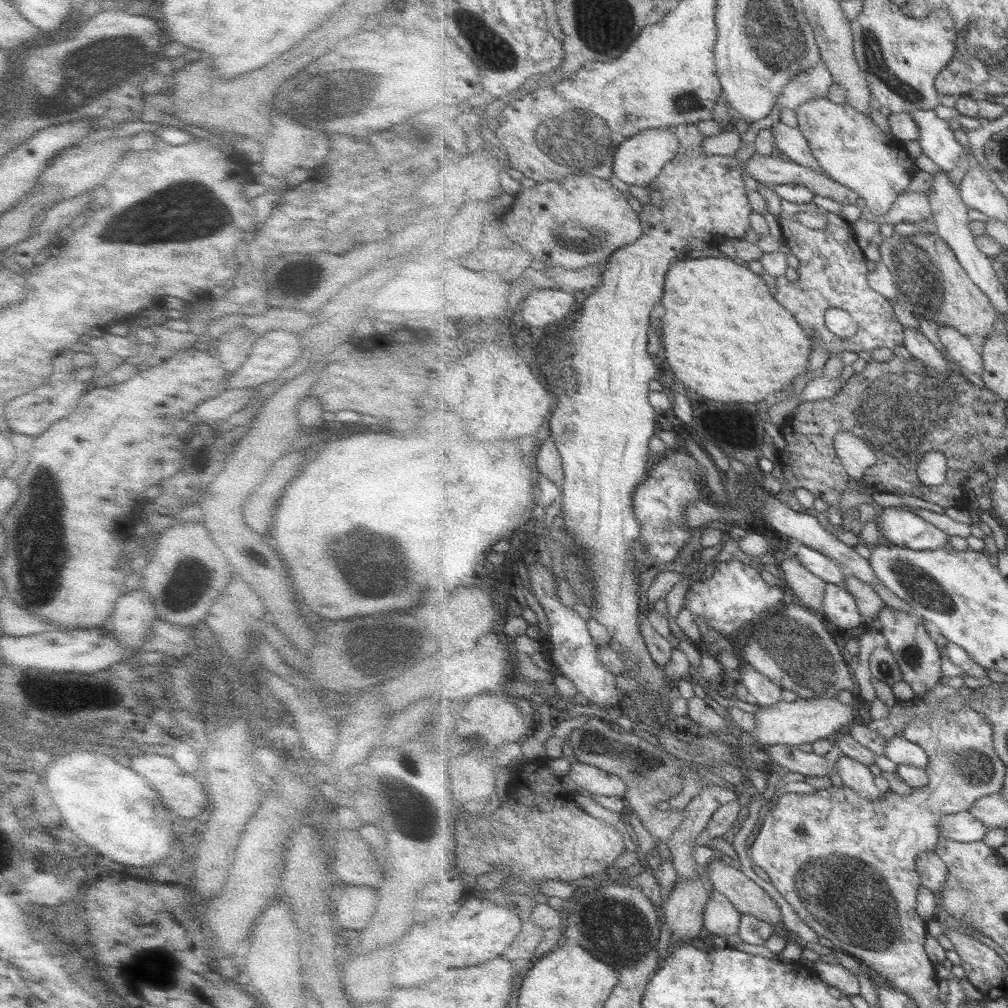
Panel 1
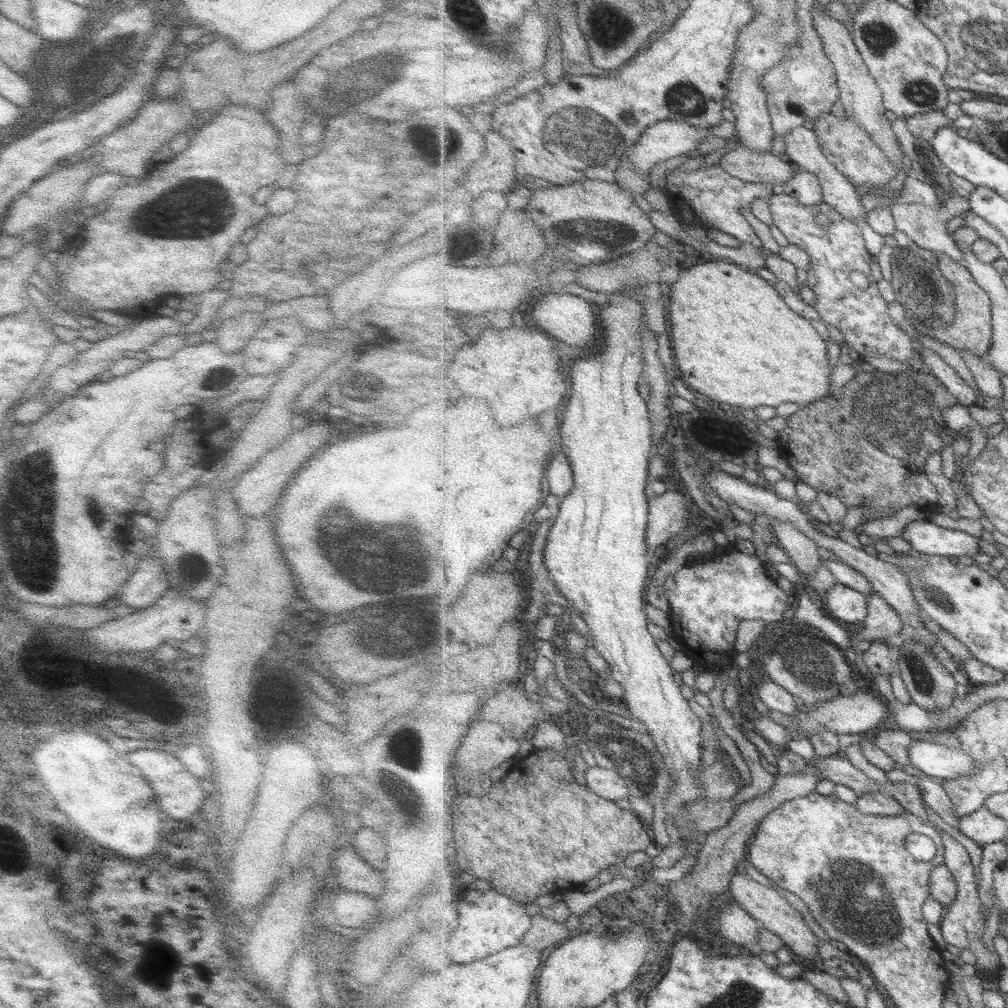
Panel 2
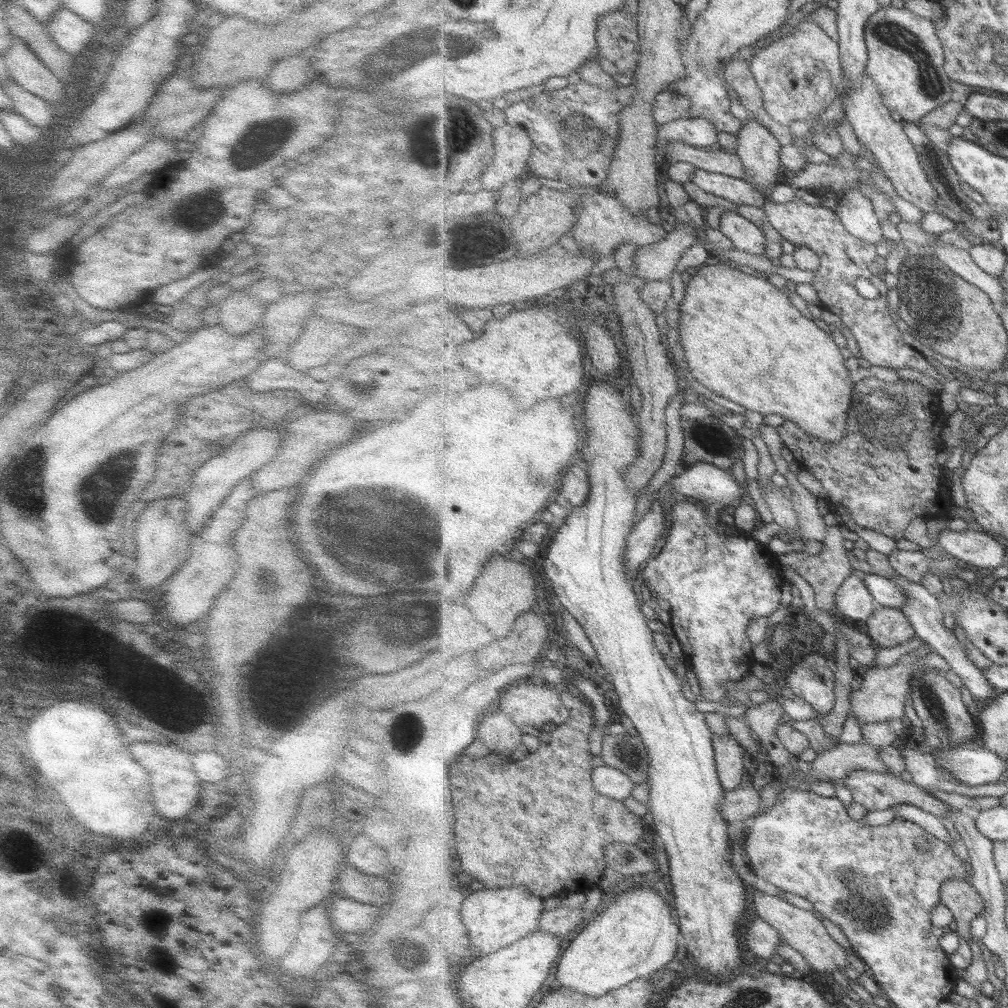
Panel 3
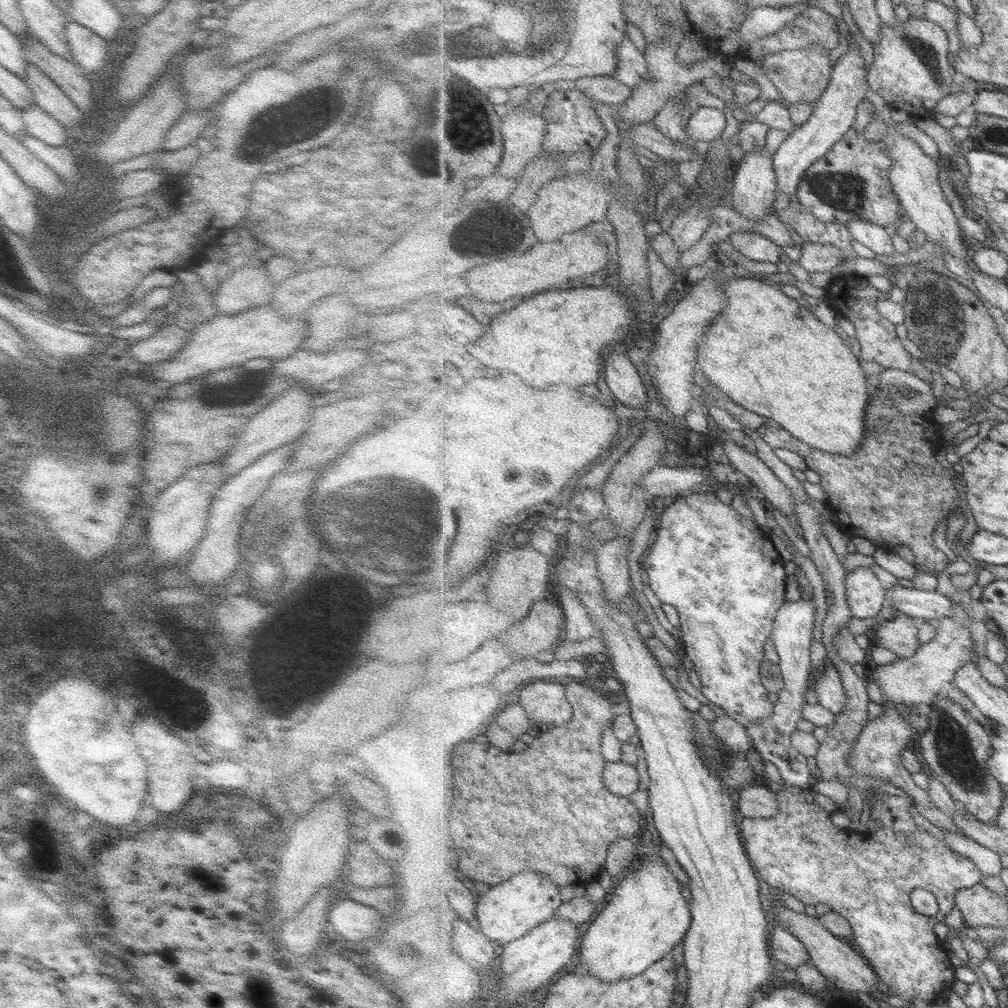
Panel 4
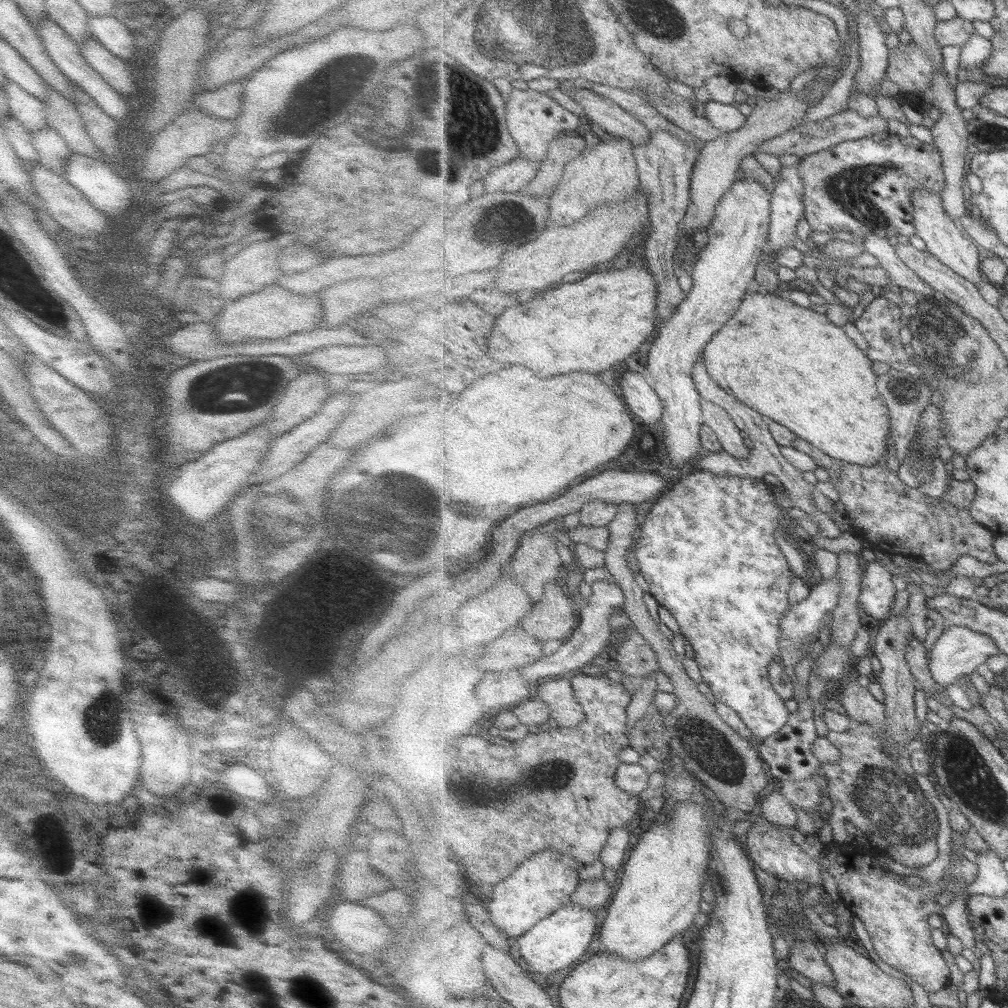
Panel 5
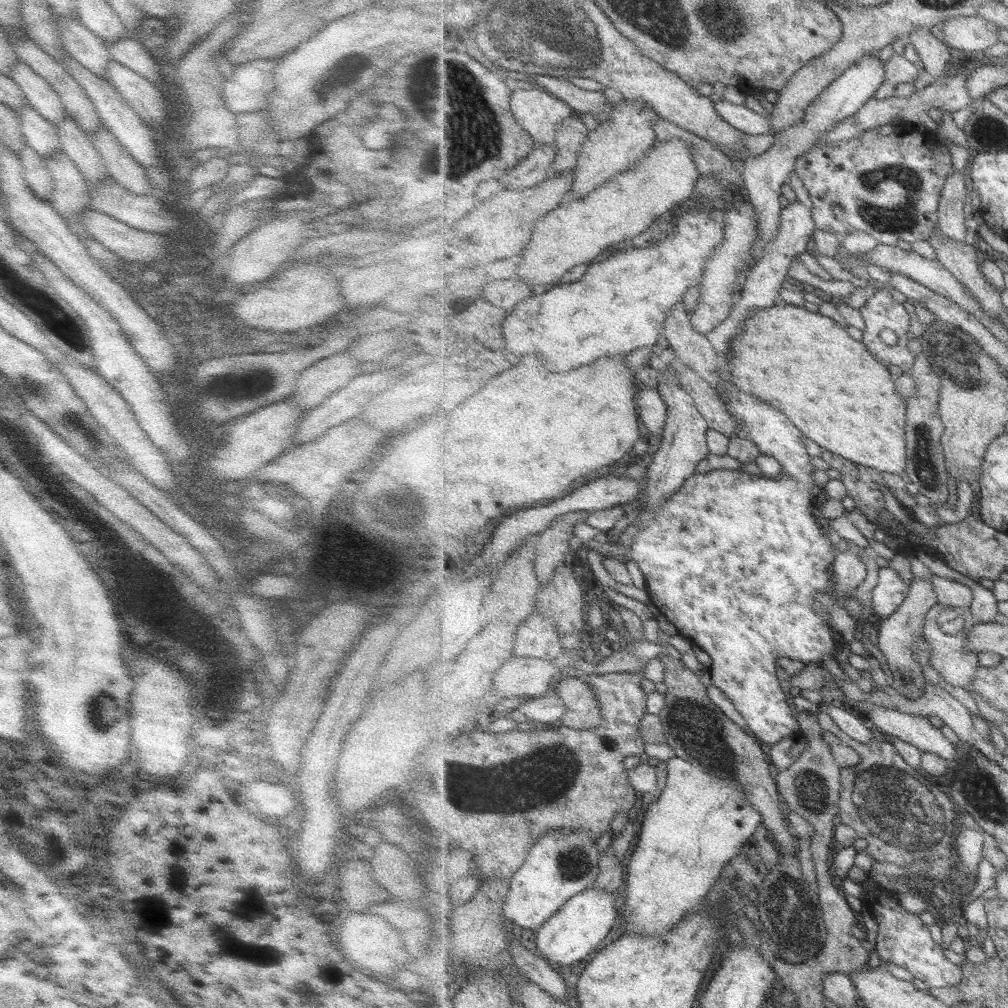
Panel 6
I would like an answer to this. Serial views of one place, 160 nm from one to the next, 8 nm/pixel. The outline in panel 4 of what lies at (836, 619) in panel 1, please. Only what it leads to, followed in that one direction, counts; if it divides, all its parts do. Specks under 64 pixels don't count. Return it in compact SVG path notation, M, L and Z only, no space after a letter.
M870 566L856 568L846 576L847 602L857 618L875 618L885 602L887 591Z

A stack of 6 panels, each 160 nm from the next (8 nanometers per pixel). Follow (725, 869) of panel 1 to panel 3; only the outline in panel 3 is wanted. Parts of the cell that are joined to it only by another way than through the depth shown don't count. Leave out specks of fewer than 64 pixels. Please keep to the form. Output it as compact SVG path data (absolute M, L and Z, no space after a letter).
M758 890L754 891L752 903L758 918L771 924L771 927L779 932L779 936L783 937L783 943L791 946L797 953L801 953L811 969L832 975L833 969L849 968L848 951L828 934L824 922L817 918L815 911L802 910L789 904L785 899Z

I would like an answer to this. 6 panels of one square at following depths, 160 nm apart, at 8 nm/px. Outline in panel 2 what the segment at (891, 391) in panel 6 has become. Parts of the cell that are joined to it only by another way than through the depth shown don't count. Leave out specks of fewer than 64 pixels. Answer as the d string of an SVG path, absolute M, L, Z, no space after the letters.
M723 260L697 265L680 272L678 280L671 285L669 298L669 338L671 346L675 348L675 354L673 354L672 348L672 355L677 358L677 366L679 366L681 374L683 374L683 380L685 380L687 386L691 386L691 388L695 388L695 390L703 392L705 396L715 398L719 402L751 410L755 410L759 406L766 406L774 411L780 404L789 403L798 404L802 409L833 395L830 385L833 367L829 364L827 341L821 338L821 334L813 328L813 324L809 319L799 316L787 306L787 302L779 296L779 292L775 290L772 283L764 280L755 272Z

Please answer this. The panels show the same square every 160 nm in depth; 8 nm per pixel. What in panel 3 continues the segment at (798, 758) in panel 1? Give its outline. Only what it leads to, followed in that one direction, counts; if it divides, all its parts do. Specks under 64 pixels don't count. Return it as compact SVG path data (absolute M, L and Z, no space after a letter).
M856 770L847 778L844 778L845 787L849 790L852 802L862 804L867 810L887 810L898 804L911 804L930 812L933 816L948 818L952 808L931 793L919 788L913 782L905 782L899 775L887 774L886 772L873 772L869 770Z

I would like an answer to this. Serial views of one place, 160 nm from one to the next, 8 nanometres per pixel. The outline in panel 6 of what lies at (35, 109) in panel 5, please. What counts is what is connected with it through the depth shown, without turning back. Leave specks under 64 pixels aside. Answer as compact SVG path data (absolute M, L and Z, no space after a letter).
M26 102L25 108L21 110L21 132L24 140L41 158L53 156L55 150L59 150L55 128L43 120L40 114Z

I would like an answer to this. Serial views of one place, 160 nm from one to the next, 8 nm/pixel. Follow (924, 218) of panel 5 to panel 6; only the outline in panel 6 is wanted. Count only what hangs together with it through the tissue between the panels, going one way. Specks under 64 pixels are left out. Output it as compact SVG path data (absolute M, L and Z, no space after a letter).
M936 228L930 234L929 243L935 249L937 260L977 296L978 303L986 309L986 315L1001 322L1001 314L1005 310L1001 302L1001 291L995 290L982 274L982 266L977 262L975 241L950 240L949 236L942 235L940 228Z

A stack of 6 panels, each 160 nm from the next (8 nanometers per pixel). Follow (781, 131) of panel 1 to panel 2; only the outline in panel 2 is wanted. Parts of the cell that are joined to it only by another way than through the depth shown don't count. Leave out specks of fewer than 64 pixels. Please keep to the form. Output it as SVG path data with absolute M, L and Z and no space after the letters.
M799 126L784 136L787 143L785 158L793 163L798 170L803 170L819 177L823 189L823 202L831 205L841 216L853 222L868 222L868 210L863 206L862 196L855 186L826 156L815 131Z

